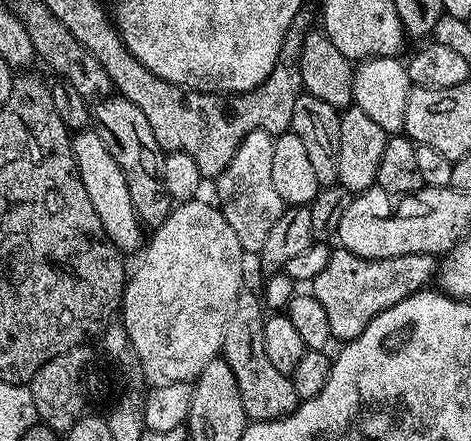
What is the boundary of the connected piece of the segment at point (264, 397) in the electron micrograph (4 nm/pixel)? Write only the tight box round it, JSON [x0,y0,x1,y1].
[221,286,299,422]

